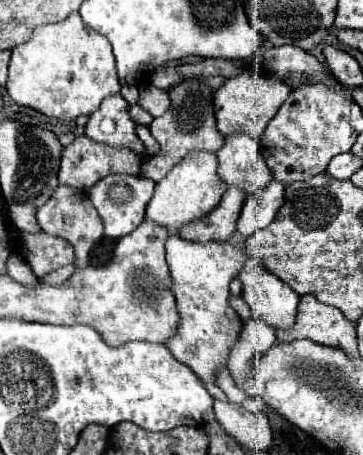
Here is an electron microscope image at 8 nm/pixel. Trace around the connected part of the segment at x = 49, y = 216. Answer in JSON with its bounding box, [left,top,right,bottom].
[37,186,103,268]

